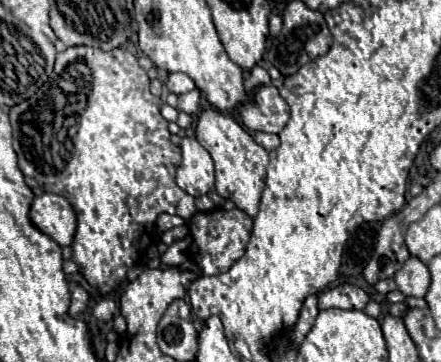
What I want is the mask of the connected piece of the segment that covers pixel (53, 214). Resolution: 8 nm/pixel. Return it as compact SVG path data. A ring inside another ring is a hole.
M43 193L35 197L29 215L33 225L53 237L61 247L71 245L75 237L75 211L63 195Z

